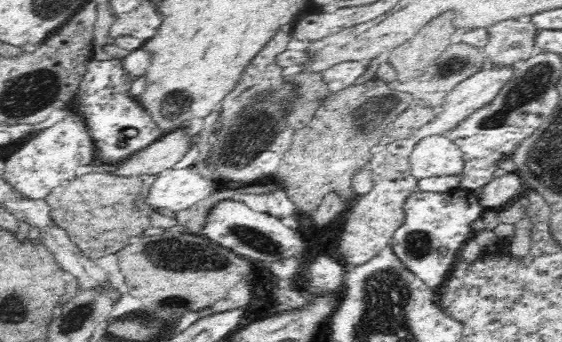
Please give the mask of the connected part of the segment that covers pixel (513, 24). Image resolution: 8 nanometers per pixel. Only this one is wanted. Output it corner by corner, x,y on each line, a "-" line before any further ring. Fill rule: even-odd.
528,17
491,24
487,28
489,40
483,47
486,58
500,69
527,60
531,57
537,30

